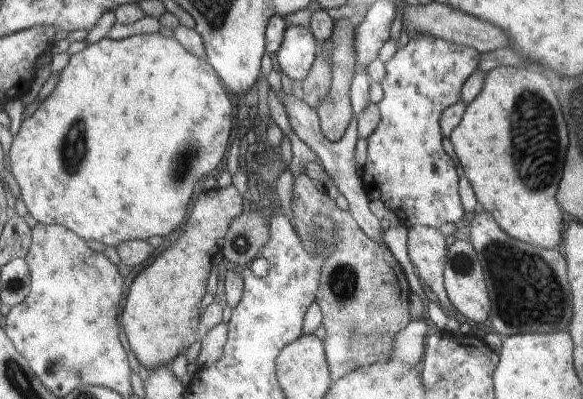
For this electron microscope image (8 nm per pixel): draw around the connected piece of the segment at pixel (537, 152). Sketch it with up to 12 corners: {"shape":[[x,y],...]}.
{"shape":[[498,66],[448,136],[507,236],[560,249],[567,148],[541,71]]}

